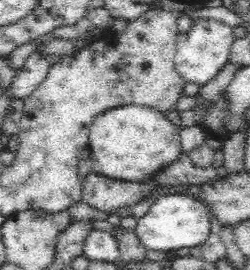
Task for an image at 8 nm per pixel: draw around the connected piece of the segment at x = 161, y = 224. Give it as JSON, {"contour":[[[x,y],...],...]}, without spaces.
{"contour":[[[187,193],[162,195],[143,217],[137,219],[134,232],[147,250],[170,251],[196,247],[202,245],[210,235],[209,216],[206,204]]]}

